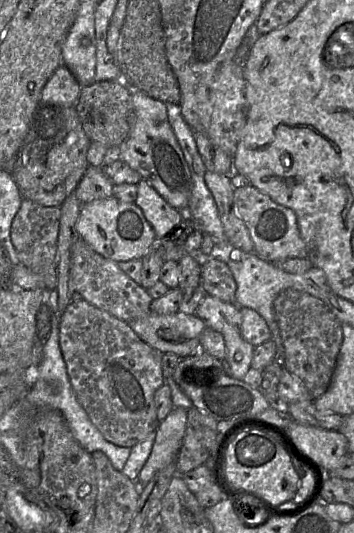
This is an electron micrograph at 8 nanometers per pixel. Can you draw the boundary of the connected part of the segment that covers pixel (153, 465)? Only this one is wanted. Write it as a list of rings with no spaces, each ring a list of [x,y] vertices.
[[[173,407],[165,419],[159,422],[151,453],[142,467],[137,482],[145,487],[150,480],[176,457],[183,442],[186,430],[187,411]]]

